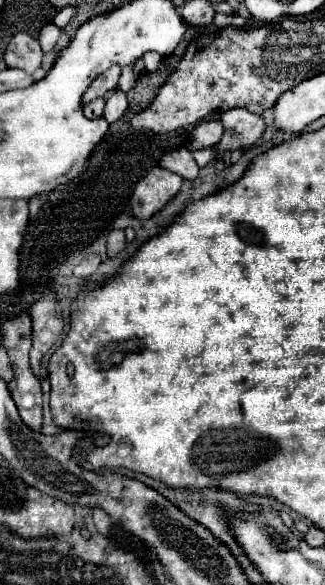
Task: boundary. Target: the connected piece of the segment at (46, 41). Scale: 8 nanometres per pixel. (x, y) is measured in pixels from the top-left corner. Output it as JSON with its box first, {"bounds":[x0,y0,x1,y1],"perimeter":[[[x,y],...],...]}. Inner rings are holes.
{"bounds":[40,24,62,52],"perimeter":[[[48,24],[48,26],[44,26],[42,30],[40,30],[40,46],[42,46],[42,50],[44,52],[50,52],[52,48],[54,48],[54,44],[58,42],[58,38],[60,38],[60,34],[62,34],[62,28],[58,28],[56,24]]]}

